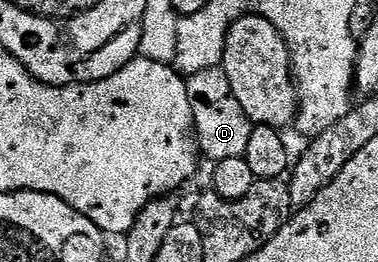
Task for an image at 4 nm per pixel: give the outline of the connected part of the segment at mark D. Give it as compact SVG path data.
M212 68L210 71L200 71L187 79L187 96L191 102L193 124L196 128L196 139L199 151L205 159L210 158L213 163L234 157L245 157L254 127L248 115L242 110L241 103L233 94L233 87L223 69Z

